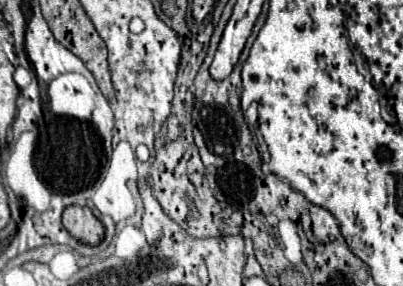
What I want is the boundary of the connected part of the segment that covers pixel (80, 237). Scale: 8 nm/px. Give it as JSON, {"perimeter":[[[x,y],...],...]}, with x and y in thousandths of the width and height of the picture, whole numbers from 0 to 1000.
{"perimeter":[[[169,720],[159,734],[159,797],[203,853],[238,860],[258,832],[258,790],[253,776],[228,748],[223,727],[203,720]]]}

